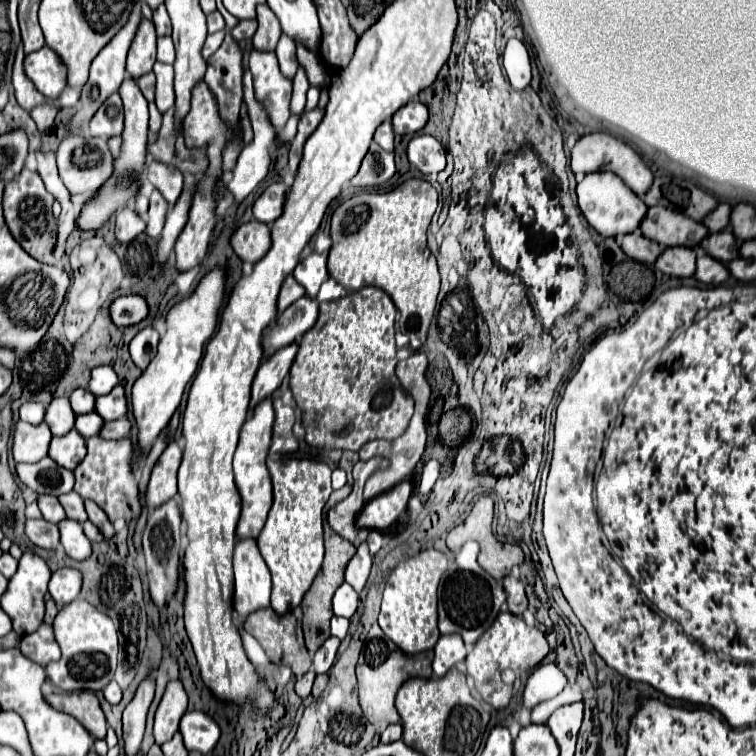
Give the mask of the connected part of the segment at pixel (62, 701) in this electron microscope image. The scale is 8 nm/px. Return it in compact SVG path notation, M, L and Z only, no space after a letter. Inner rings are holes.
M91 691L55 693L55 695L47 695L45 699L57 711L73 715L91 733L93 739L105 739L105 731L107 731L105 715L101 711L99 699Z

